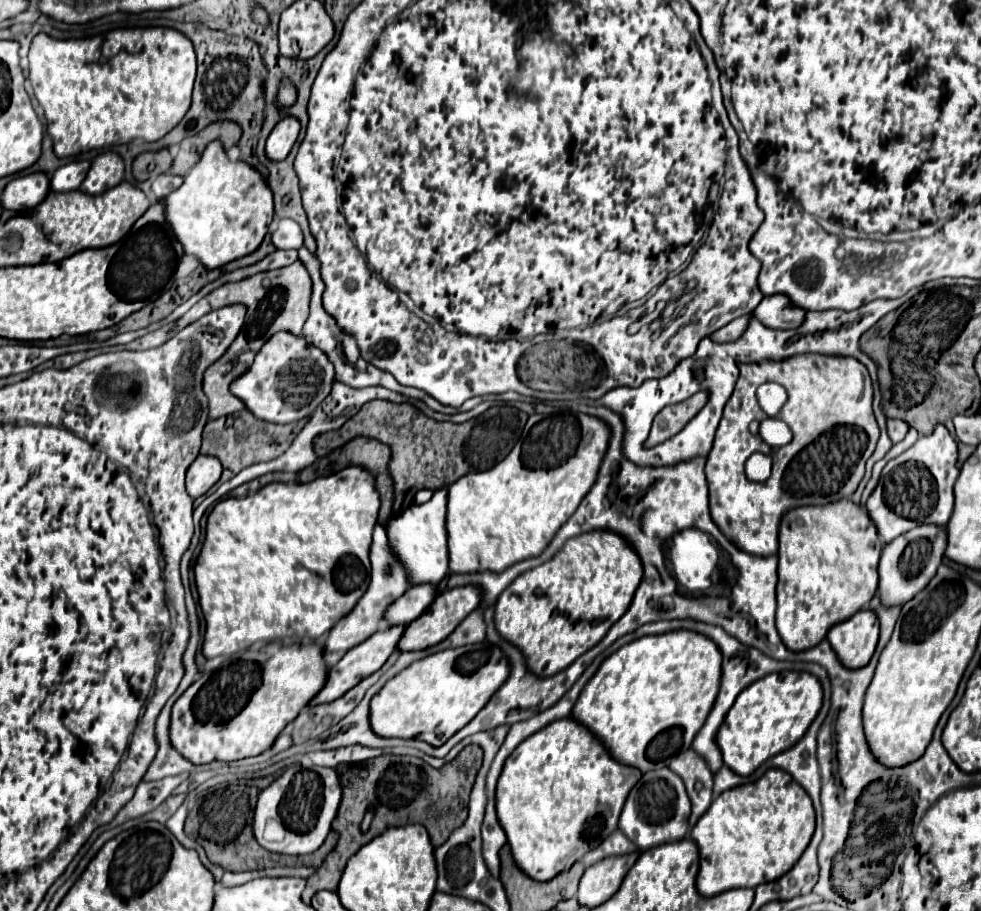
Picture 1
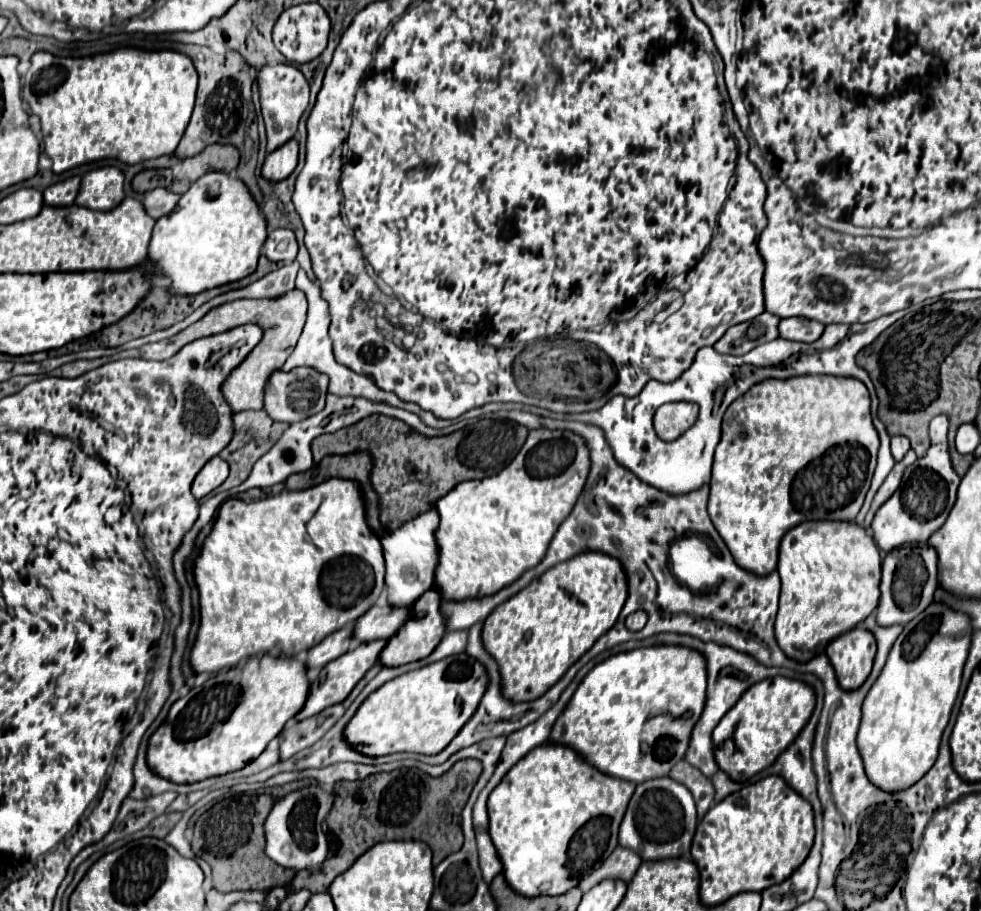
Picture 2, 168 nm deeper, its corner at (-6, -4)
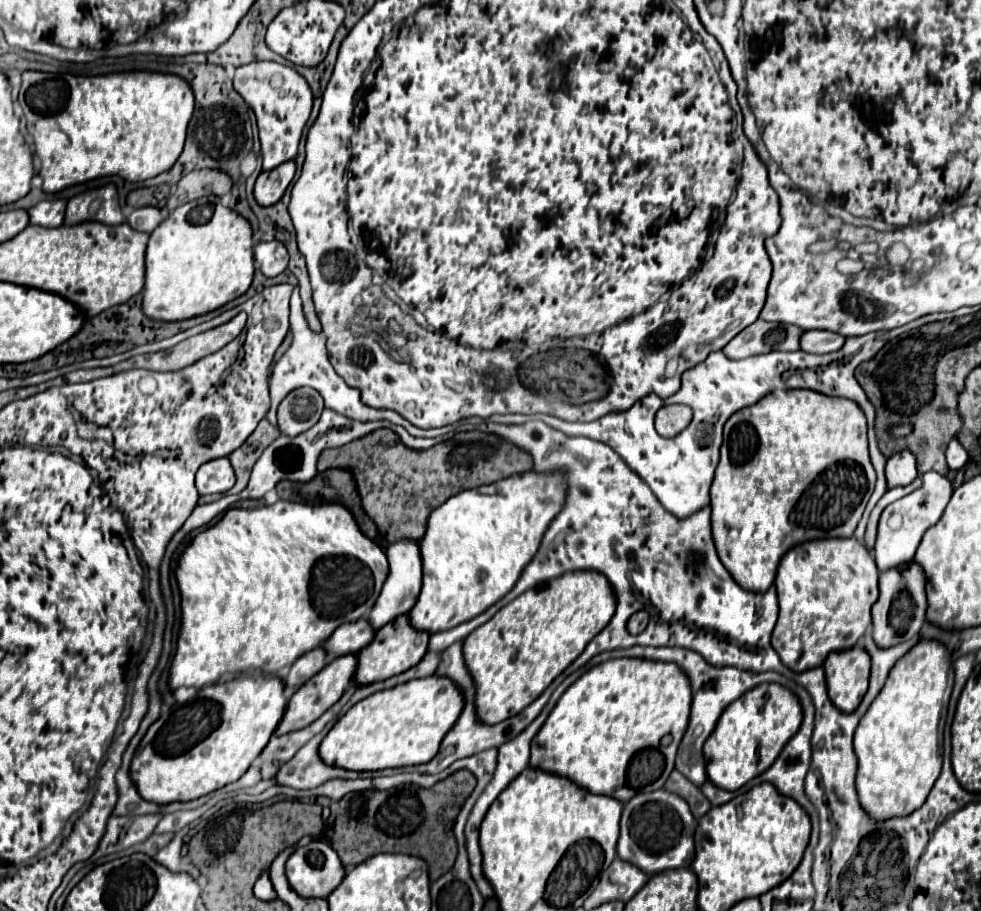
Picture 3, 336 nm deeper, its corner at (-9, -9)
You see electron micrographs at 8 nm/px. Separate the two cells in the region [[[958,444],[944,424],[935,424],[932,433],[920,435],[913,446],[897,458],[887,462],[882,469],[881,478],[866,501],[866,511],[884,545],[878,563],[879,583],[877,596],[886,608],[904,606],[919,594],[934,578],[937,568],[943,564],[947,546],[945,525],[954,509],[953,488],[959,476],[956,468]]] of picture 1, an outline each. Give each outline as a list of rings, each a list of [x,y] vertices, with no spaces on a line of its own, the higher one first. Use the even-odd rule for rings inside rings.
[[[935,424],[932,433],[920,435],[913,446],[887,462],[881,478],[866,501],[866,511],[883,543],[925,524],[945,527],[954,509],[953,488],[959,476],[956,468],[958,444],[944,424]]]
[[[925,524],[898,536],[882,548],[878,563],[879,583],[877,596],[886,608],[904,606],[919,594],[934,578],[937,568],[943,564],[947,546],[945,527]]]

